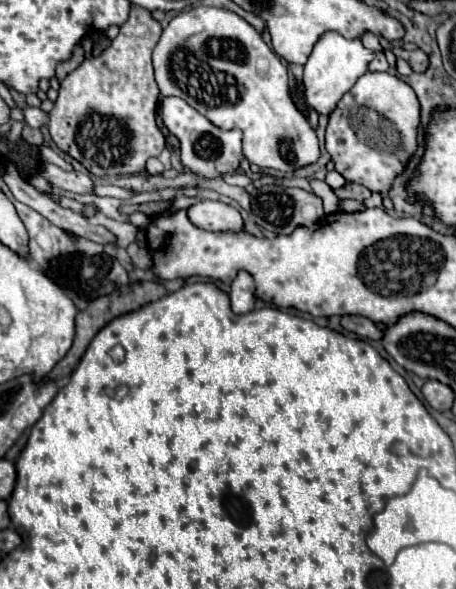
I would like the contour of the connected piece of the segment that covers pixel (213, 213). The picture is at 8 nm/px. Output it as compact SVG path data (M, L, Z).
M201 201L197 205L189 207L189 219L193 225L205 229L205 231L245 231L241 213L227 203L221 201Z

